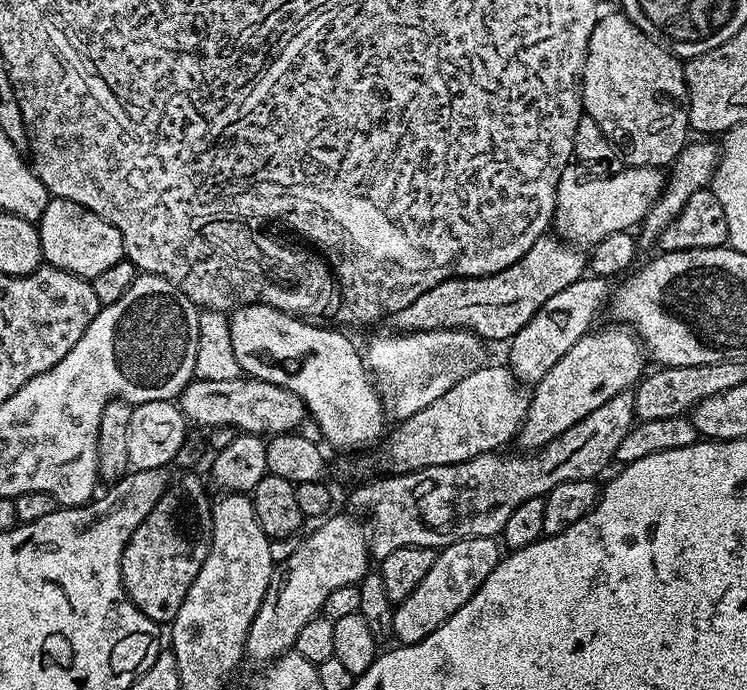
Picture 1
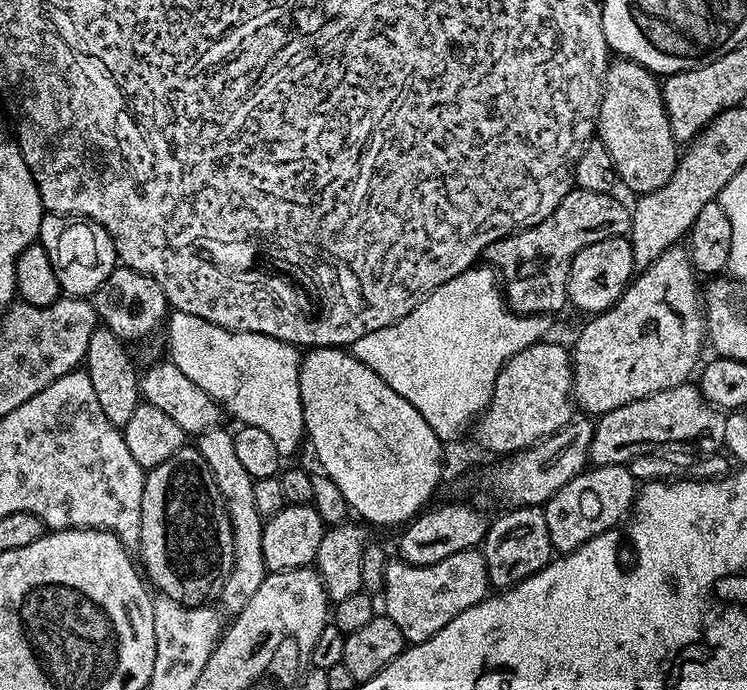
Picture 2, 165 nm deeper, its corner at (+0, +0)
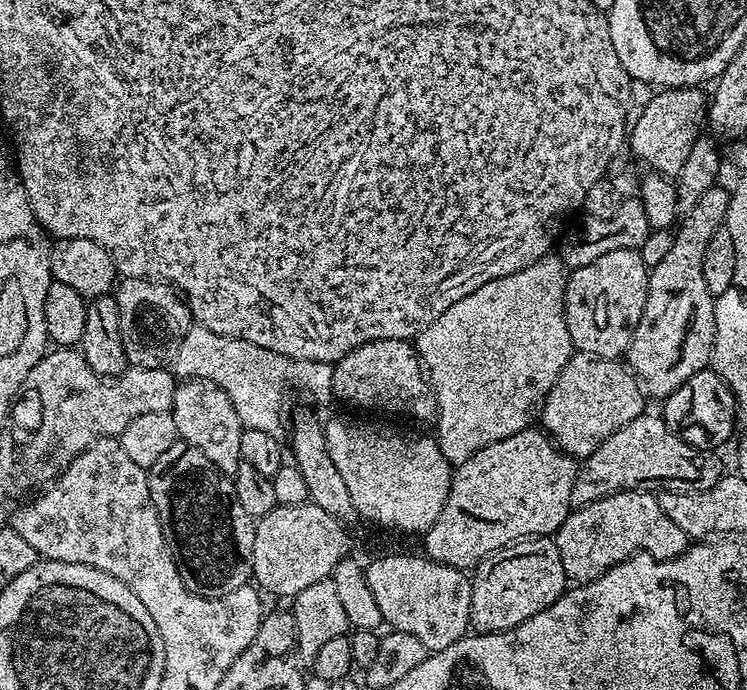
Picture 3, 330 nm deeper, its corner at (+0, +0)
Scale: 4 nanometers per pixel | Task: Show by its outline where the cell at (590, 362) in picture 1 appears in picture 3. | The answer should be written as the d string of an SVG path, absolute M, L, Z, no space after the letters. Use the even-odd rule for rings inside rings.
M721 186L707 188L702 195L679 217L674 228L672 245L658 265L650 268L648 274L648 296L644 299L644 309L632 326L632 336L628 339L626 363L636 373L645 393L649 397L669 396L690 374L700 368L709 367L714 342L714 293L708 289L704 277L704 251L710 238L724 224L728 209L729 189Z

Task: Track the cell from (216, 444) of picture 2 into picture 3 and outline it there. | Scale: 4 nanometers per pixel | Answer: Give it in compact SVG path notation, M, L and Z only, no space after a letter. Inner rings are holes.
M181 379L174 390L170 411L179 439L202 450L202 454L210 458L210 462L219 472L235 474L242 463L240 455L245 427L241 424L238 414L234 414L234 406L230 398L226 398L226 390L209 380Z

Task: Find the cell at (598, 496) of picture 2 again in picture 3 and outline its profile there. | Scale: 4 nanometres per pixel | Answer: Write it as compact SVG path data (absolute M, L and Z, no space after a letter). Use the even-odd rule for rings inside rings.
M636 486L612 490L600 494L608 496L600 496L569 511L554 533L565 577L572 579L573 576L576 582L593 580L612 565L629 559L639 548L652 558L668 558L685 551L688 547L685 532L662 512L651 491L640 491L644 490Z

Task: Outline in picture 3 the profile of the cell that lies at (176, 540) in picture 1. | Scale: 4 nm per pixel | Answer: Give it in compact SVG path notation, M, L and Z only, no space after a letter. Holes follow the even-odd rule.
M179 438L172 443L170 450L166 450L166 454L162 454L162 458L158 458L158 462L147 469L147 473L150 498L158 510L166 546L170 546L170 554L178 566L178 574L184 585L200 596L225 596L238 590L238 586L249 583L252 580L256 525L254 517L246 514L246 509L238 502L232 480L219 472L210 458L202 454L202 450Z

